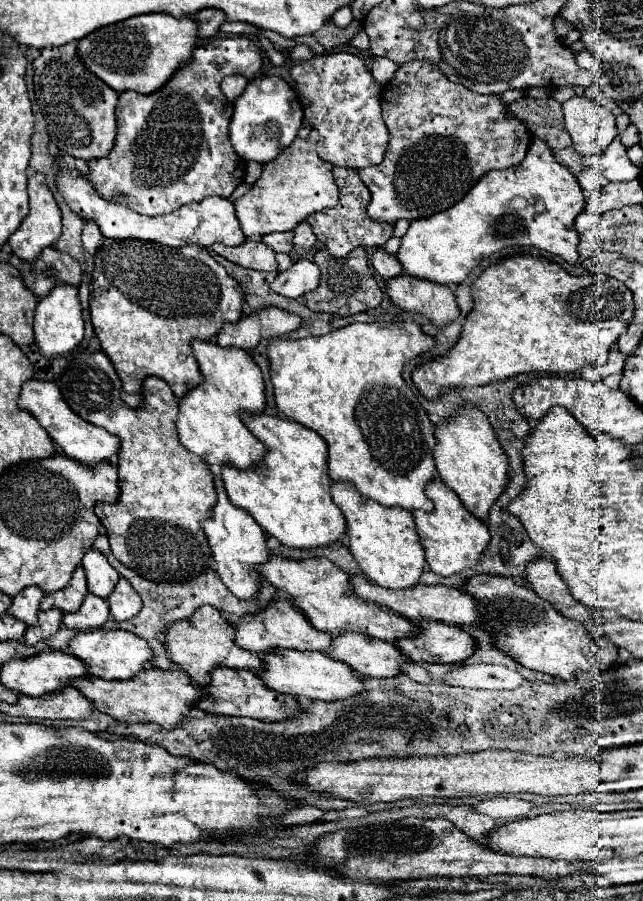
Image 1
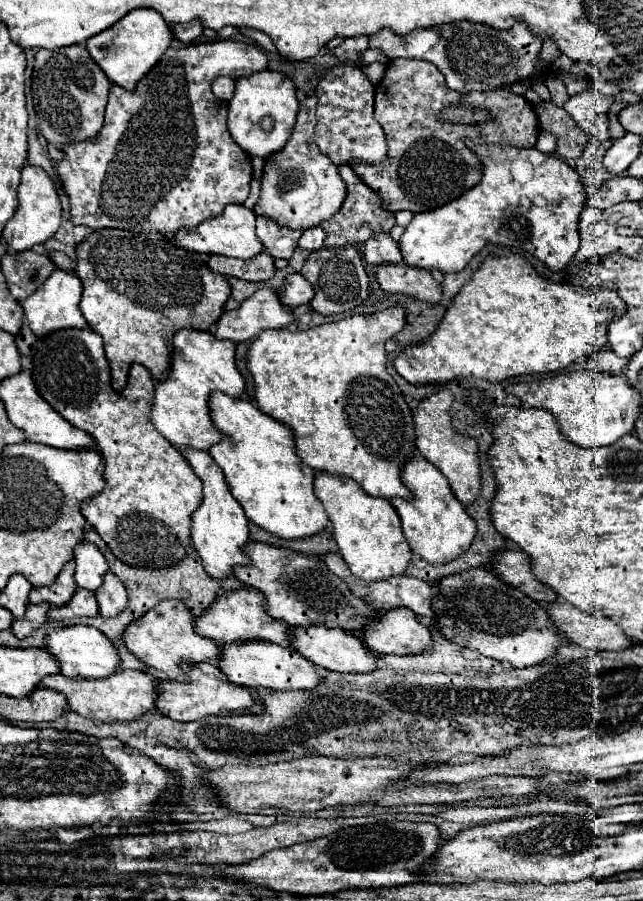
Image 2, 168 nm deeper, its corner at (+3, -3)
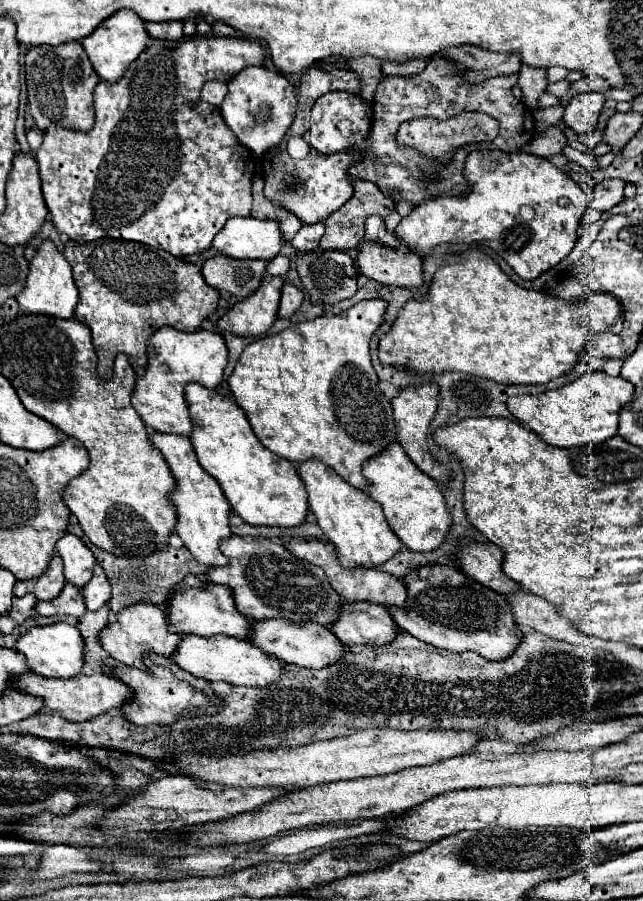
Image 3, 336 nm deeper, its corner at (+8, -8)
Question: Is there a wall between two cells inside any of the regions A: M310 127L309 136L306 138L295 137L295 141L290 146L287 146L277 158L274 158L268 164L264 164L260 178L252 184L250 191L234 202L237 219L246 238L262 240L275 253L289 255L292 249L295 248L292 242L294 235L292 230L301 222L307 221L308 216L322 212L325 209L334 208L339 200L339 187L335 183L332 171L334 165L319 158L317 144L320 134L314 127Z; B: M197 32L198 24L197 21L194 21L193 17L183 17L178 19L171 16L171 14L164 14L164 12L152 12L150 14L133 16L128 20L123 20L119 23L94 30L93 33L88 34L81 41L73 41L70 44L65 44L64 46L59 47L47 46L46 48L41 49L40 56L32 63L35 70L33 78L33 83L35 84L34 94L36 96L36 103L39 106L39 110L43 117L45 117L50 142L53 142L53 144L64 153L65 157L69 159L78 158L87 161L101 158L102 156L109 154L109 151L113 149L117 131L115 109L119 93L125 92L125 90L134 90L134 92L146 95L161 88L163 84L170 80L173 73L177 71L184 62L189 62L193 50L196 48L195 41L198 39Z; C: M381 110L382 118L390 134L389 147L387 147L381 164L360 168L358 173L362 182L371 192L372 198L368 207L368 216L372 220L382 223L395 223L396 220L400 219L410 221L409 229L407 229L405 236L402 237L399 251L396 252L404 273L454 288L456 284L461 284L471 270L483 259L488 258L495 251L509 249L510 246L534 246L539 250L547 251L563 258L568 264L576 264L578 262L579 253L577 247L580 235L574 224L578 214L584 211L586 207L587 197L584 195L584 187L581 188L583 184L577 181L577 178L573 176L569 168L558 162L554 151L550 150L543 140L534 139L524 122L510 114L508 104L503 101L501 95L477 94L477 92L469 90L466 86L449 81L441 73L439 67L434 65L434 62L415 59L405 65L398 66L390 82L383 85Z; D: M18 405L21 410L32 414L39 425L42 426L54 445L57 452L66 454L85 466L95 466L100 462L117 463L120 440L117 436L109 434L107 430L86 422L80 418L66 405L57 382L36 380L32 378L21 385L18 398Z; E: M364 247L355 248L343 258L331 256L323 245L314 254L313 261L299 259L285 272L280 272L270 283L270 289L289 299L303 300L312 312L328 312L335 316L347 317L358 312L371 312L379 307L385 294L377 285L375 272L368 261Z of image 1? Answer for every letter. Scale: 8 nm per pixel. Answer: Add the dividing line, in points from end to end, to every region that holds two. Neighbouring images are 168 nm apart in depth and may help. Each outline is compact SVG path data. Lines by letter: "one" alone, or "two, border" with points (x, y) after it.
A: two, border (291, 231), (266, 233), (260, 239)
B: two, border (78, 41), (77, 53), (84, 65), (118, 93)
C: two, border (533, 138), (518, 164), (488, 171), (455, 204), (440, 212), (410, 221)
D: one
E: two, border (311, 261), (319, 269), (319, 283), (303, 299)

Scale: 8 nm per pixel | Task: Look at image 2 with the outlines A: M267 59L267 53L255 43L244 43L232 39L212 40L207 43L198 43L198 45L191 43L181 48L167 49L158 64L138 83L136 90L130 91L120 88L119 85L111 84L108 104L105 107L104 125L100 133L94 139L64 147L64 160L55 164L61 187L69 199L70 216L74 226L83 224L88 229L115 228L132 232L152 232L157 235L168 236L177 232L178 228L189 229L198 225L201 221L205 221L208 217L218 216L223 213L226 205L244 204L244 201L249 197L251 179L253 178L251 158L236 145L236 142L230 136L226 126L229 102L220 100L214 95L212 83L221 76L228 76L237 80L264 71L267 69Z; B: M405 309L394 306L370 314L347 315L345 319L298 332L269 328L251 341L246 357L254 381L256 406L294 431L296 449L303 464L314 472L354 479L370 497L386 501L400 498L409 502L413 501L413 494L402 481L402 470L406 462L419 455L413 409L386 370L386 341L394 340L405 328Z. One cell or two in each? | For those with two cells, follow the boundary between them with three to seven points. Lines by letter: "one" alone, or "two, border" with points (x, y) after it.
A: one
B: one

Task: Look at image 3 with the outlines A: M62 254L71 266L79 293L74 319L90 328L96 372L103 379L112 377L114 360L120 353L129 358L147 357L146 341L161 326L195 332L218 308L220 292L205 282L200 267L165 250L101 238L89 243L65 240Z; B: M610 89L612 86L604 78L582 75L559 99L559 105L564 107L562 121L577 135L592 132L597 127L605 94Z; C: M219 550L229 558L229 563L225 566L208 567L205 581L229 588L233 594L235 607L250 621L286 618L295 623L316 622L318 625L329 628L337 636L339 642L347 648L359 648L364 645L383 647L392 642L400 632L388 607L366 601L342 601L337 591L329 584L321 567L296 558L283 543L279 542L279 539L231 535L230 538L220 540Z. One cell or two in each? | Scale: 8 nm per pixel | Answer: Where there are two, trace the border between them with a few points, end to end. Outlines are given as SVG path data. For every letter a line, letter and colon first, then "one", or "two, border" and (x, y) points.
A: one
B: two, border (604, 95), (598, 91), (579, 92), (566, 104), (566, 107)
C: two, border (342, 601), (338, 616), (328, 627)

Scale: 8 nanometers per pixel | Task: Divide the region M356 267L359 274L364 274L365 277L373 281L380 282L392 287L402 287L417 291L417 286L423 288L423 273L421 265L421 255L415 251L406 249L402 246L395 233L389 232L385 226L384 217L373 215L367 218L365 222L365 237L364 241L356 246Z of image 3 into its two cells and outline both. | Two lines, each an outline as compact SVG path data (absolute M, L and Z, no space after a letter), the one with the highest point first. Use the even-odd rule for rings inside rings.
M374 213L365 222L364 241L378 242L381 245L393 247L393 249L398 249L398 247L402 246L396 234L387 230L384 217Z
M362 241L356 246L356 267L359 274L364 274L365 277L373 281L380 282L392 287L402 287L417 291L417 286L423 288L423 273L421 265L421 255L415 251L406 249L404 246L393 249L393 247L381 245L374 241Z

